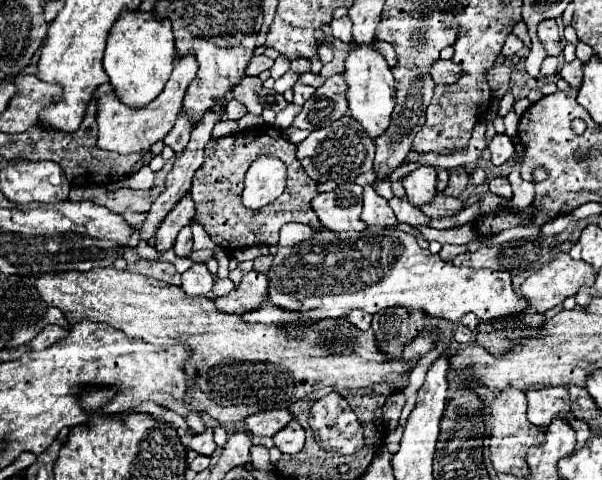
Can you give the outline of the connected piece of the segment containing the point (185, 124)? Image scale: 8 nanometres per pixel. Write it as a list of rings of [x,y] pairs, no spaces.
[[[182,109],[180,115],[178,115],[178,119],[176,119],[174,129],[164,137],[164,143],[174,149],[176,157],[184,151],[184,147],[186,147],[186,143],[188,143],[188,139],[190,139],[190,131],[192,131],[190,115],[186,115],[186,111]]]

